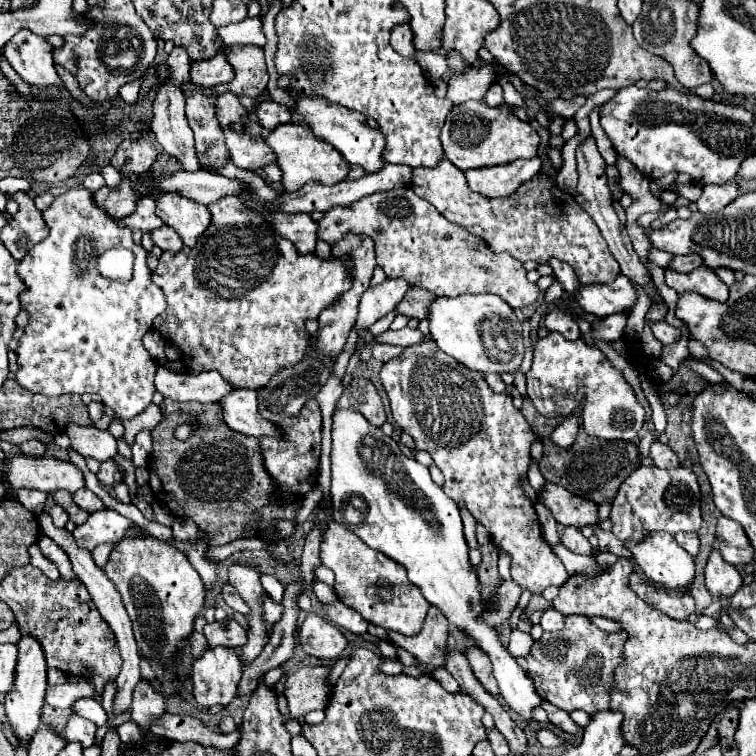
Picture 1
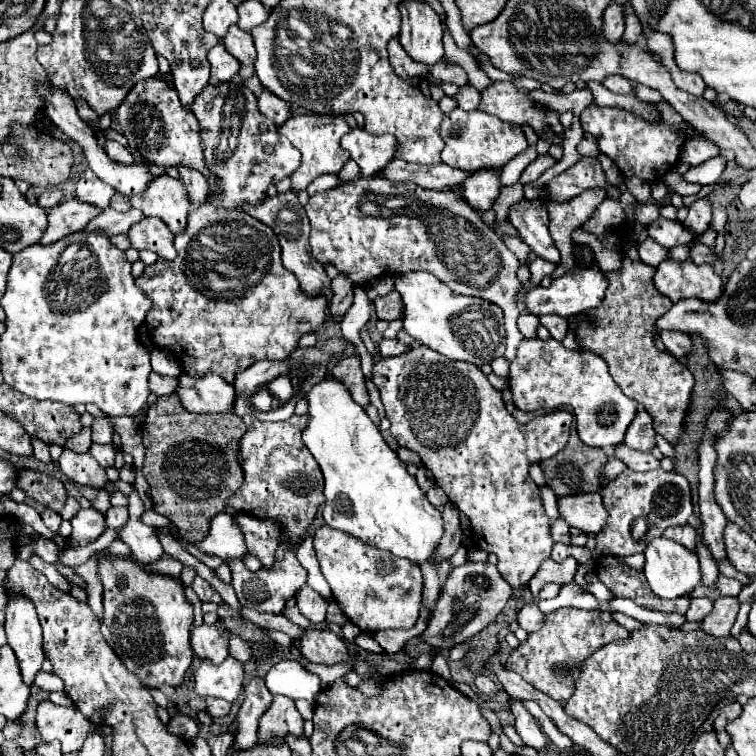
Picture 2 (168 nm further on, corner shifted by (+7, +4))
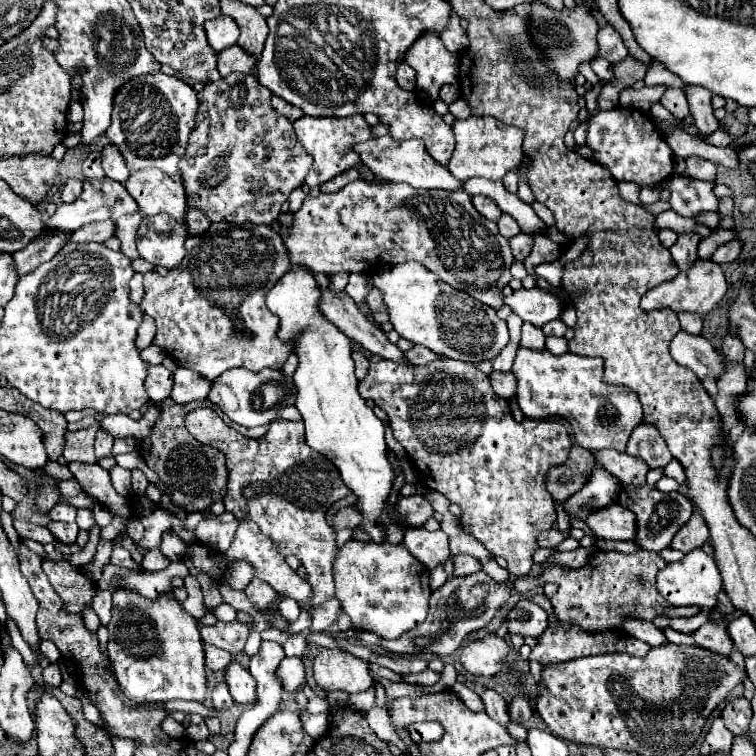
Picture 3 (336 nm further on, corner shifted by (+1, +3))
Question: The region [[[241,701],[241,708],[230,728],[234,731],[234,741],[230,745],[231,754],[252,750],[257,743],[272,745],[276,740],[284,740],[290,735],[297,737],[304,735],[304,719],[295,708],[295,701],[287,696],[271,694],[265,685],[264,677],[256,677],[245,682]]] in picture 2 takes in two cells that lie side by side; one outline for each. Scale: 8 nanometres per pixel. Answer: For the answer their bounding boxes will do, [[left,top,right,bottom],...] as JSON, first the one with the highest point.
[[230,677,274,753],[258,695,304,745]]

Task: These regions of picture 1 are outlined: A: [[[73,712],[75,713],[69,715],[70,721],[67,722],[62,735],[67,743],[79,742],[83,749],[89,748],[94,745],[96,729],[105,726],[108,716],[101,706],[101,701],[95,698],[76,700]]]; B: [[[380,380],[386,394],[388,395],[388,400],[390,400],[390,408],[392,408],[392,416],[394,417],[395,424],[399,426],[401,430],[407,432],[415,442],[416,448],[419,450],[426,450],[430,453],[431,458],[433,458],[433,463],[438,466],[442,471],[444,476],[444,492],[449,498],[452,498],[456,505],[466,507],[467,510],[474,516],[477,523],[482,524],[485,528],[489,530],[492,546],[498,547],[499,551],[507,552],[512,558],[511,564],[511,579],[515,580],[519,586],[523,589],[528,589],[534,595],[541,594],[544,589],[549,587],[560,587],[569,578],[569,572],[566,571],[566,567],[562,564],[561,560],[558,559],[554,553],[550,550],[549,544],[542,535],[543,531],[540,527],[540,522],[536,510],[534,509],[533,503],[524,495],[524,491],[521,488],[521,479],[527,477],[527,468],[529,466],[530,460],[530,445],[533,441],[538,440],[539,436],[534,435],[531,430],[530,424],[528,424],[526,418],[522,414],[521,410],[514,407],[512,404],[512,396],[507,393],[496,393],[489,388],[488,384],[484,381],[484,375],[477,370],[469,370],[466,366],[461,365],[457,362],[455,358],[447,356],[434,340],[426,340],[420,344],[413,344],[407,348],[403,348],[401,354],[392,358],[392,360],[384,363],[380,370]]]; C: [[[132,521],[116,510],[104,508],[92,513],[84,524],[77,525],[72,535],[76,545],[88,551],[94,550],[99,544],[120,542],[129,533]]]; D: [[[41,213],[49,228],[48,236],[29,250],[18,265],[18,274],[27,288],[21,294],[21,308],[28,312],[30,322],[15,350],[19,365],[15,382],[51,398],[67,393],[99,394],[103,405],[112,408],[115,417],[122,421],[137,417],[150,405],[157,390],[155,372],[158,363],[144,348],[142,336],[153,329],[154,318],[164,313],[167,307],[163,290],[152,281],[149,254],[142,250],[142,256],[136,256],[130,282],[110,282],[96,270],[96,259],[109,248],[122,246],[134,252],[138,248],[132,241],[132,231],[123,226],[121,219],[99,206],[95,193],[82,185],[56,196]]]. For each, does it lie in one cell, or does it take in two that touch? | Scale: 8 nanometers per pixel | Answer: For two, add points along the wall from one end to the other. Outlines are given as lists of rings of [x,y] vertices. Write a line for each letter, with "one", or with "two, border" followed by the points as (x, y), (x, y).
A: two, border (74, 713), (88, 719), (97, 727)
B: one
C: one
D: one

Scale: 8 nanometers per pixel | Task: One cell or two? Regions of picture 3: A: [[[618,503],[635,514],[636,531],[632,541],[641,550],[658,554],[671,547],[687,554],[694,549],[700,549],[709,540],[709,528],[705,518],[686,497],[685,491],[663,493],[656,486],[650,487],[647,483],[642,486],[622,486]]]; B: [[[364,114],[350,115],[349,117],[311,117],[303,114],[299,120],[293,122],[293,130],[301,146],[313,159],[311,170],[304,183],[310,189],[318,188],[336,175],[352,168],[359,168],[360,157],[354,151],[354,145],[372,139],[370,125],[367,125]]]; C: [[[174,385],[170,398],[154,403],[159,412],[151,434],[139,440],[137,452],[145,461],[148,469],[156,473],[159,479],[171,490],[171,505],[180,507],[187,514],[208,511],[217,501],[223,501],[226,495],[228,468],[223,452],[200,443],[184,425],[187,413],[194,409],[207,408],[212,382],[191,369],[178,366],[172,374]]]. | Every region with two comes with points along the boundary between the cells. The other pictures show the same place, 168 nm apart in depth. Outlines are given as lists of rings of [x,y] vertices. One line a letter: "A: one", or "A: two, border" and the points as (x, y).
A: two, border (695, 509), (676, 531), (669, 543), (670, 546)
B: one
C: two, border (170, 398), (180, 403), (188, 403), (194, 400), (204, 401)

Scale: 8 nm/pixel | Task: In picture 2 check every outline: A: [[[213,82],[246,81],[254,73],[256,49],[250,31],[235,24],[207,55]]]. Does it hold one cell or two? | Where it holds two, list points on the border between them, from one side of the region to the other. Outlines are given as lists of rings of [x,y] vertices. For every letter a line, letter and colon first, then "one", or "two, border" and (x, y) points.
A: two, border (222, 41), (222, 45), (240, 63), (238, 77)

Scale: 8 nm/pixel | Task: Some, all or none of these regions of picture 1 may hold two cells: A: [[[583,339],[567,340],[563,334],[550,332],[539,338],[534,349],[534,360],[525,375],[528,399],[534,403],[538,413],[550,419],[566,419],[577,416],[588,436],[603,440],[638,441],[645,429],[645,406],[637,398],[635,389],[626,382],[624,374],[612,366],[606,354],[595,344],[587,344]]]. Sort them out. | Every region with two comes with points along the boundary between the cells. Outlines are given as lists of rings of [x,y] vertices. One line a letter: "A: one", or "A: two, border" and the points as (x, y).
A: one

